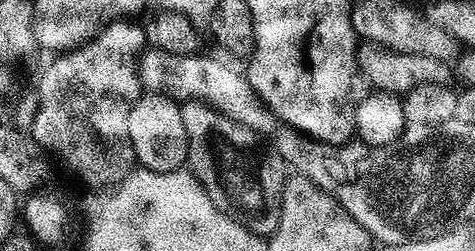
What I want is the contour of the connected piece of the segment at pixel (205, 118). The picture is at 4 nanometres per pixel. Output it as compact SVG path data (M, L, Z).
M183 102L180 108L183 128L187 128L188 169L203 184L215 208L252 234L274 234L281 219L281 193L287 181L287 167L280 154L276 149L268 150L256 132L203 102Z

